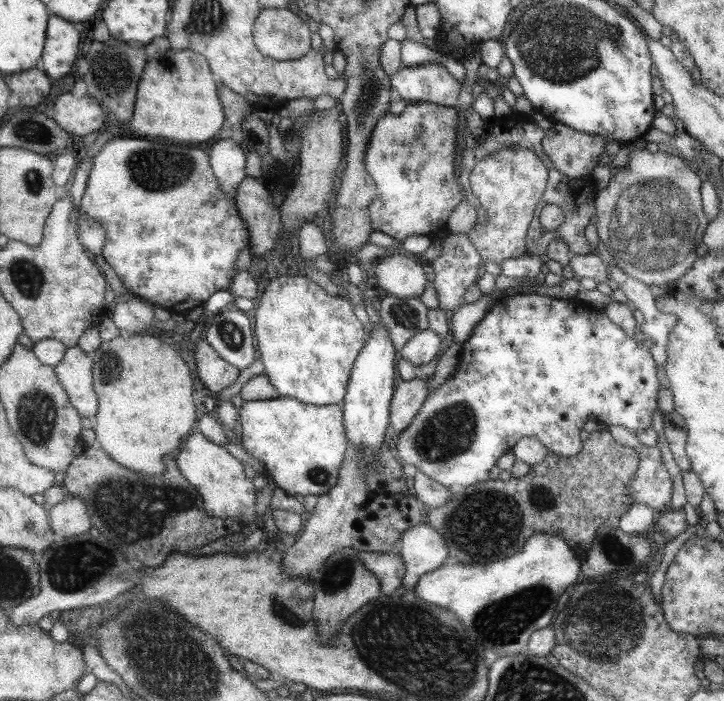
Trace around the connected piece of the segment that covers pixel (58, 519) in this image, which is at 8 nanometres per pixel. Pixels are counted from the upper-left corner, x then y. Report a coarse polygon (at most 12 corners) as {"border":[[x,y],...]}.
{"border":[[70,493],[49,509],[61,537],[91,528],[84,502]]}

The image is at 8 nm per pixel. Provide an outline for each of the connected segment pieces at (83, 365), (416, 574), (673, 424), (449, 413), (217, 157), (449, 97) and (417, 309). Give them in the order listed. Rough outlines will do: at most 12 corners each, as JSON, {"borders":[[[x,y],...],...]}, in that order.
{"borders":[[[77,346],[52,369],[77,415],[95,416],[91,360]],[[420,522],[400,534],[403,588],[447,558],[443,540]],[[673,412],[663,415],[663,436],[681,471],[691,471],[684,451],[686,428]],[[577,297],[497,300],[392,439],[445,487],[633,434],[656,363]],[[231,139],[216,140],[209,164],[226,197],[244,177],[245,154]],[[433,62],[389,80],[407,103],[456,107],[462,86]],[[388,294],[377,303],[395,351],[428,329],[419,298]]]}

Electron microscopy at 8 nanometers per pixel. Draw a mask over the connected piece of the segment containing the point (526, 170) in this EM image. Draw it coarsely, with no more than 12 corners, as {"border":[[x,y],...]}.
{"border":[[515,144],[477,162],[488,218],[467,236],[498,266],[526,252],[548,169]]}

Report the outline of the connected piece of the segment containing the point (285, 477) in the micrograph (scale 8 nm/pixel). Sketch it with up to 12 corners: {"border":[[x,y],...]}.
{"border":[[243,401],[239,444],[287,496],[336,484],[339,405]]}

